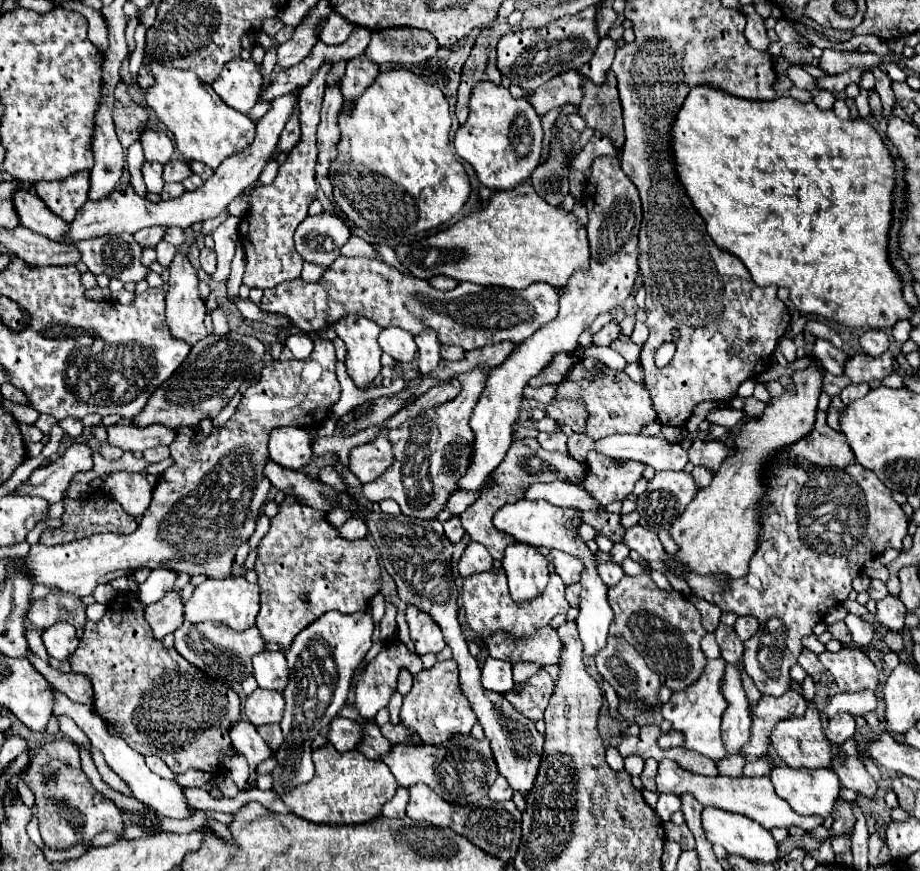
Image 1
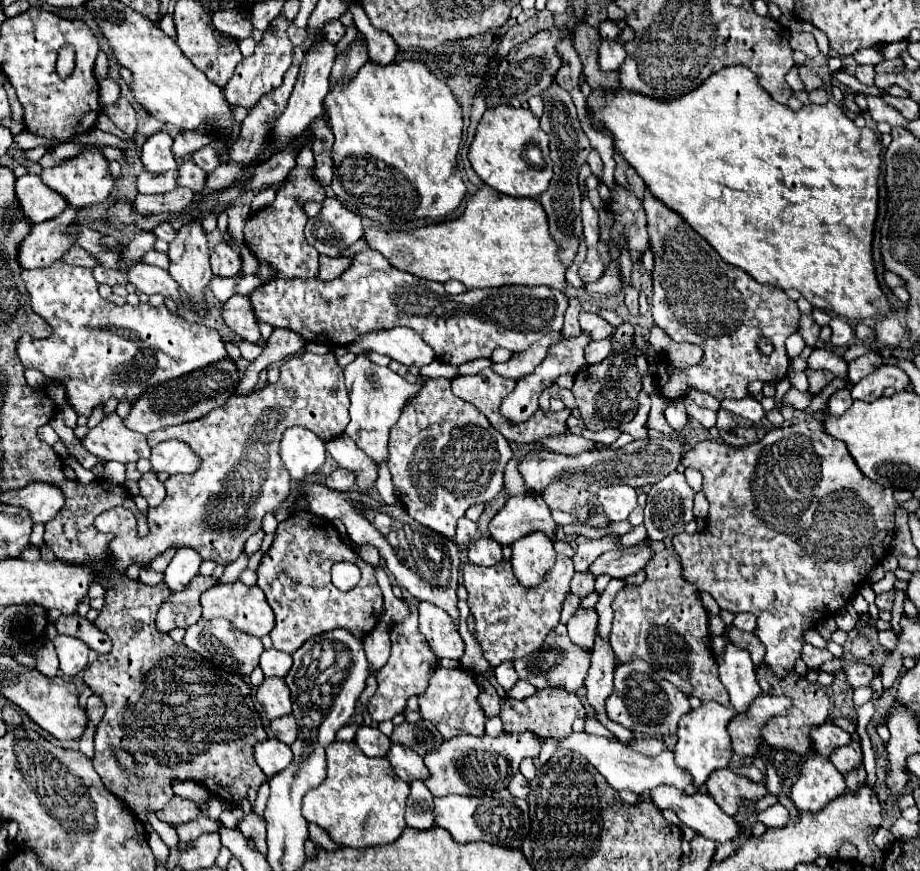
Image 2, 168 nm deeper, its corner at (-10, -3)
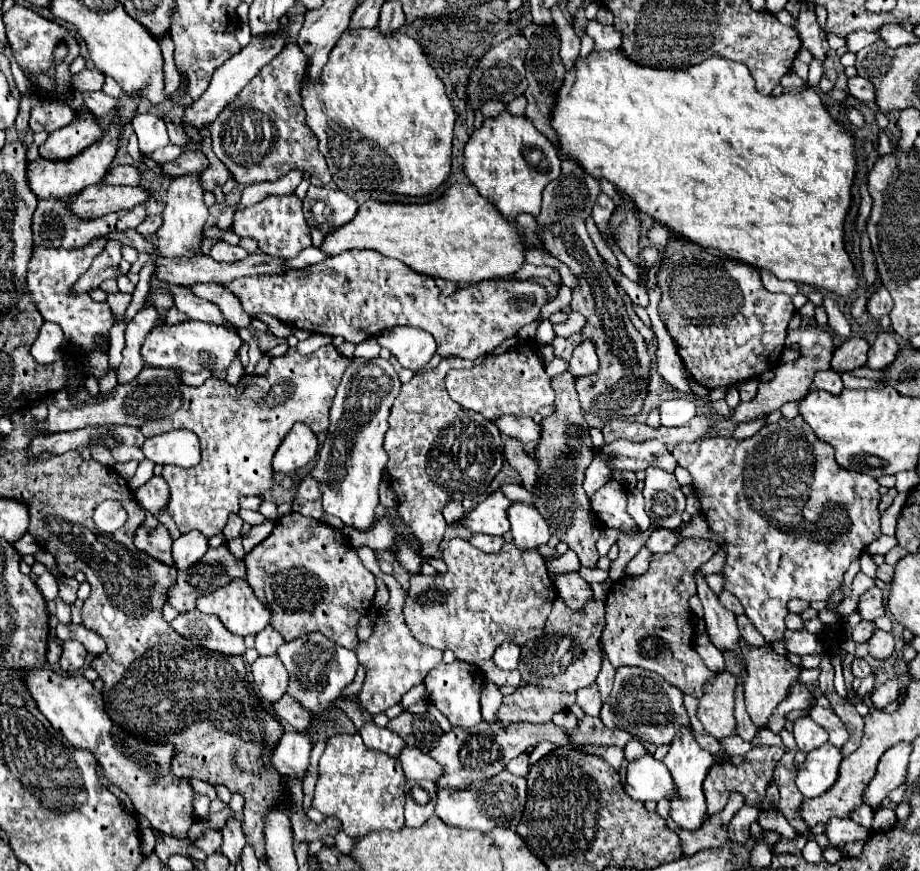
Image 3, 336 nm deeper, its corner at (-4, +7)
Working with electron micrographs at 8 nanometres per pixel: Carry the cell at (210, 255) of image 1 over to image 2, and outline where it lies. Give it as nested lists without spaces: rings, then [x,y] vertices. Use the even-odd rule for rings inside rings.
[[[225,242],[217,244],[211,252],[211,268],[213,274],[219,278],[235,278],[239,274],[241,260],[237,252],[233,252]]]

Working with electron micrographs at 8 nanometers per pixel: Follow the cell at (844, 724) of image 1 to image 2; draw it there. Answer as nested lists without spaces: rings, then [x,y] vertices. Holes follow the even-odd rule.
[[[825,722],[823,726],[813,728],[811,738],[813,738],[813,748],[823,756],[829,756],[837,746],[845,746],[847,742],[851,742],[851,734],[833,722]]]

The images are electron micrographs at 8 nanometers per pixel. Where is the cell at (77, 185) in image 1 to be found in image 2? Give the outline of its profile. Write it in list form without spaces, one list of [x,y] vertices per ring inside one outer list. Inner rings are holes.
[[[83,150],[77,158],[71,158],[63,166],[53,166],[53,168],[41,170],[41,180],[45,186],[49,186],[57,194],[61,194],[69,206],[75,206],[75,208],[91,208],[91,206],[103,202],[109,196],[109,192],[113,190],[107,160],[99,150]]]

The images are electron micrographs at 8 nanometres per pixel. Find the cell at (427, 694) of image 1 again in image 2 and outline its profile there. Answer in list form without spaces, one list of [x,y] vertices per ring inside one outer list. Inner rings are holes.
[[[439,668],[431,680],[427,690],[419,696],[419,714],[423,720],[429,720],[437,726],[441,732],[443,740],[449,740],[453,736],[461,734],[473,734],[473,736],[483,736],[485,734],[485,714],[481,706],[477,704],[477,694],[479,694],[479,684],[473,672],[465,668]]]

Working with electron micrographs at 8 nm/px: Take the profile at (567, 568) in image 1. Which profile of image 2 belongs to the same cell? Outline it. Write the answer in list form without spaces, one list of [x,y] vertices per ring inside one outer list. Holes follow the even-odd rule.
[[[639,542],[633,548],[627,550],[617,550],[617,552],[603,552],[589,568],[587,572],[591,572],[593,576],[601,576],[601,574],[609,574],[611,578],[625,578],[629,574],[635,574],[637,570],[641,570],[649,558],[653,556],[653,552],[649,550],[649,546],[645,542]]]

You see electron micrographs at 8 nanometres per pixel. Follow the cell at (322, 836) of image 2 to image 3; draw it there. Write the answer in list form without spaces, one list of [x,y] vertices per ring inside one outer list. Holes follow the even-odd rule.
[[[343,831],[335,836],[336,848],[345,855],[350,855],[354,845],[354,840],[347,836]]]

